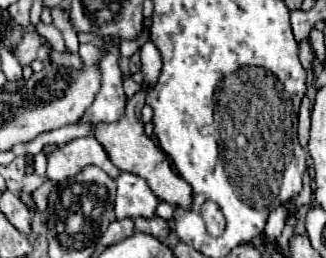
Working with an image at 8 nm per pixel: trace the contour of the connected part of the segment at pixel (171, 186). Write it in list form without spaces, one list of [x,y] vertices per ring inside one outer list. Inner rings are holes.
[[[140,90],[132,100],[126,102],[126,114],[120,122],[114,122],[114,124],[96,124],[96,130],[94,130],[94,136],[96,140],[104,146],[104,150],[108,152],[110,160],[122,170],[122,172],[130,172],[130,174],[136,174],[136,176],[142,176],[148,186],[152,188],[152,192],[160,198],[160,200],[166,200],[168,204],[172,206],[180,206],[184,210],[190,210],[192,208],[192,200],[194,200],[194,194],[192,194],[192,188],[186,180],[182,180],[170,166],[170,160],[166,158],[166,154],[162,152],[162,148],[158,148],[146,134],[144,134],[144,124],[140,120],[140,112],[142,112],[142,106],[144,106],[144,98],[146,98],[146,92]]]

